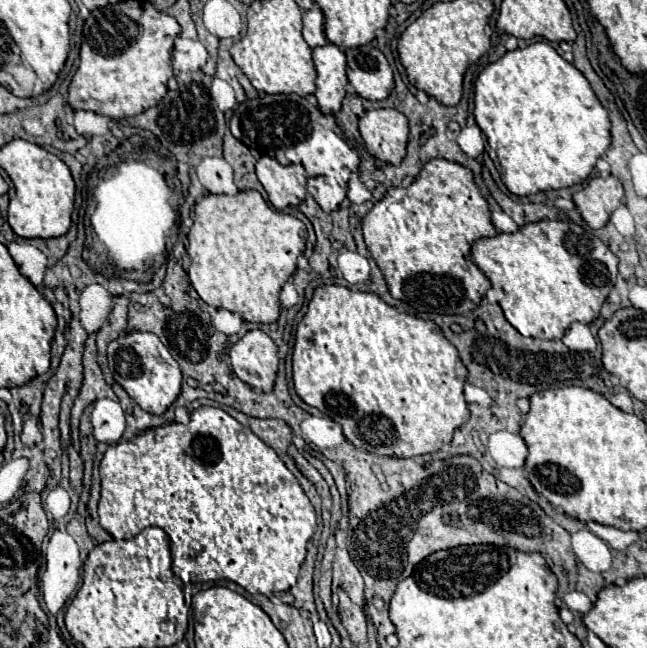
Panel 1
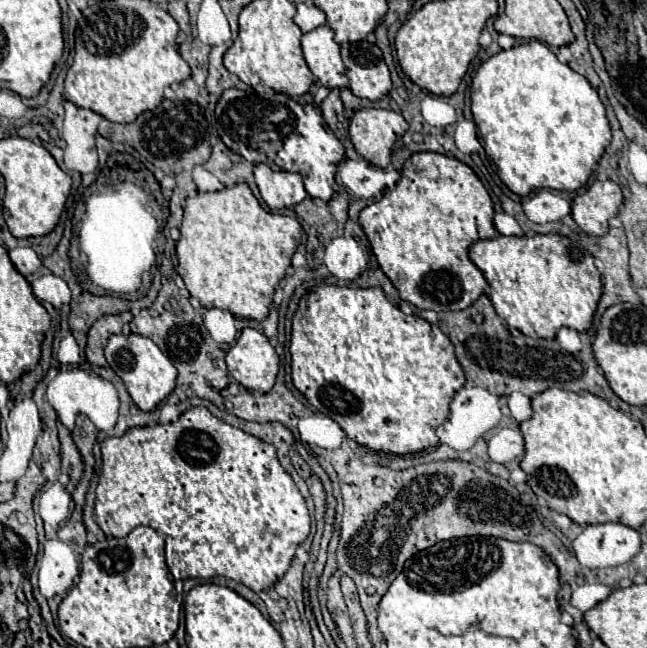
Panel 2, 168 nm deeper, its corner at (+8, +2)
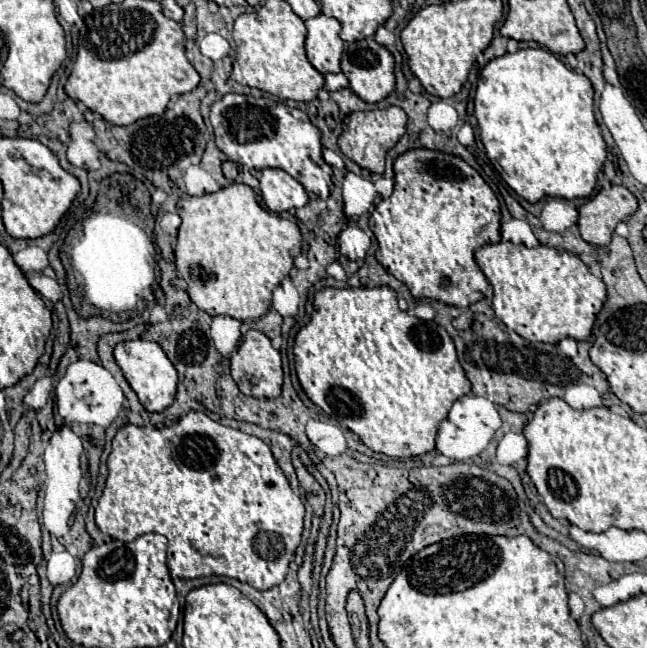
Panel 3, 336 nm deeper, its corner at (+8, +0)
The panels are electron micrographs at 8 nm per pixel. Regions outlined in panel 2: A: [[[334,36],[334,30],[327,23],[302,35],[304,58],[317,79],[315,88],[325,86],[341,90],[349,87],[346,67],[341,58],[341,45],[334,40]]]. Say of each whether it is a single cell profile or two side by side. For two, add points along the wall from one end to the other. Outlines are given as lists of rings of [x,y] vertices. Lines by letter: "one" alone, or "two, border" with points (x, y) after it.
A: one

